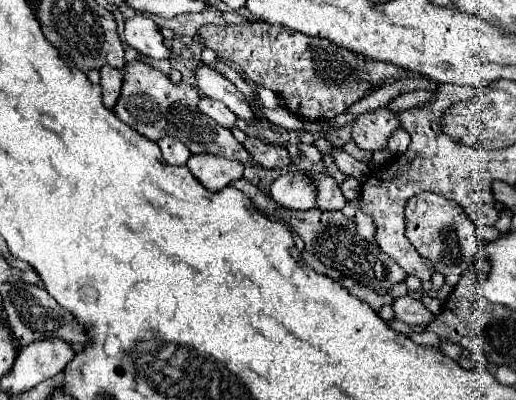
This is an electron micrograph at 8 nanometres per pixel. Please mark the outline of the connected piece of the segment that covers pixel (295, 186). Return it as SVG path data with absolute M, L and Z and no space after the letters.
M293 171L293 173L281 175L273 181L271 197L283 207L305 211L305 209L315 207L317 187L309 175L305 175L301 171Z

